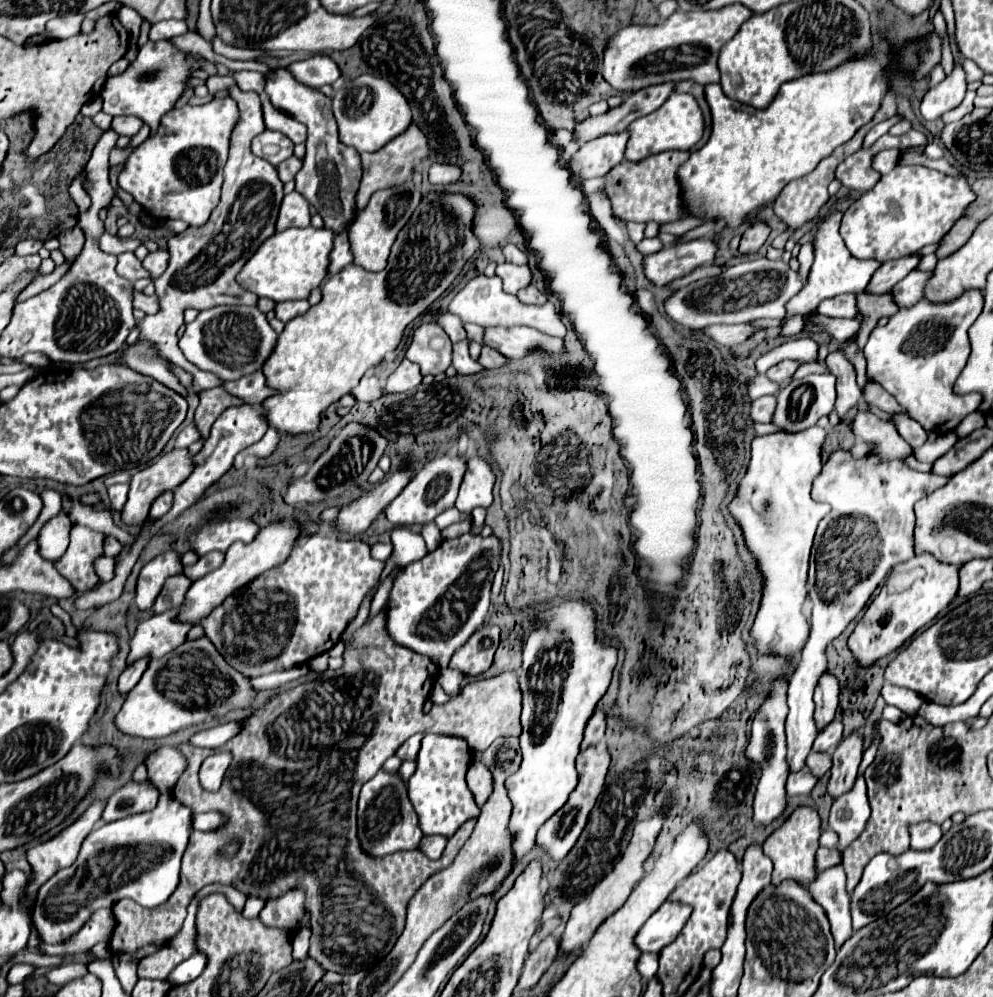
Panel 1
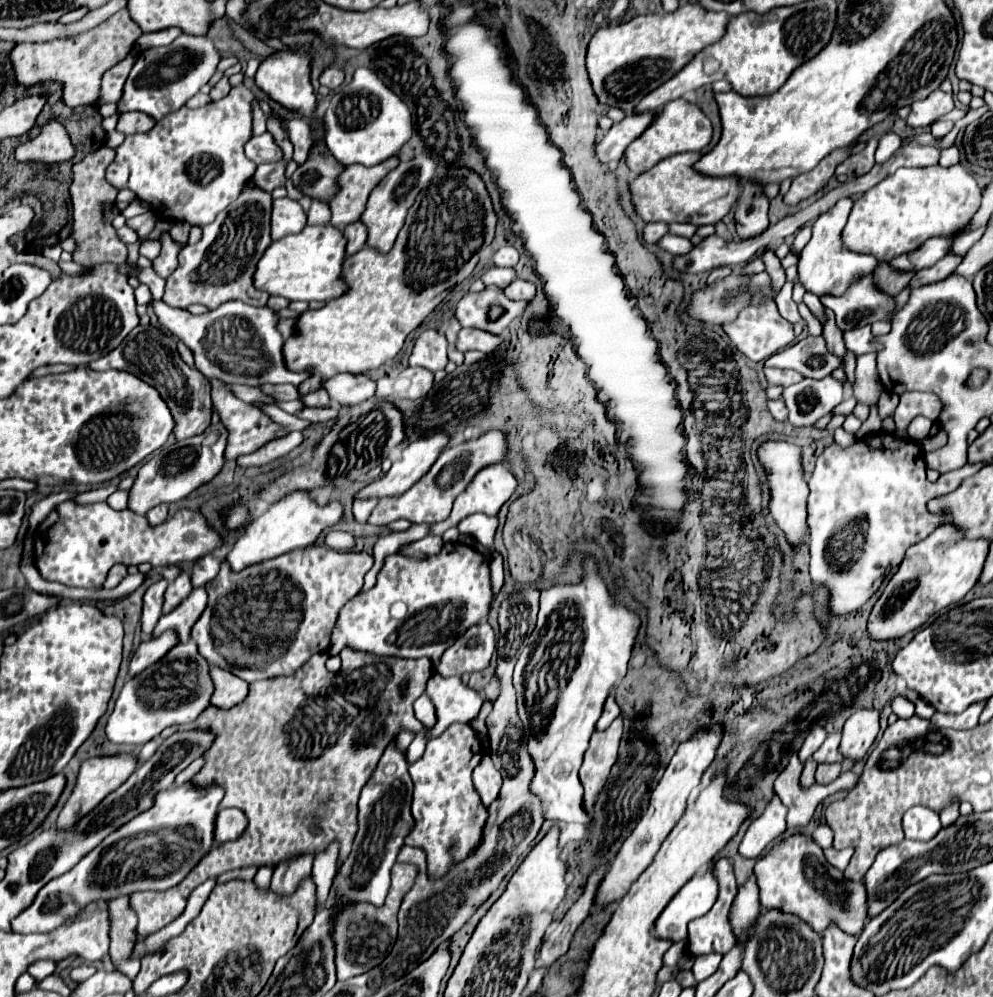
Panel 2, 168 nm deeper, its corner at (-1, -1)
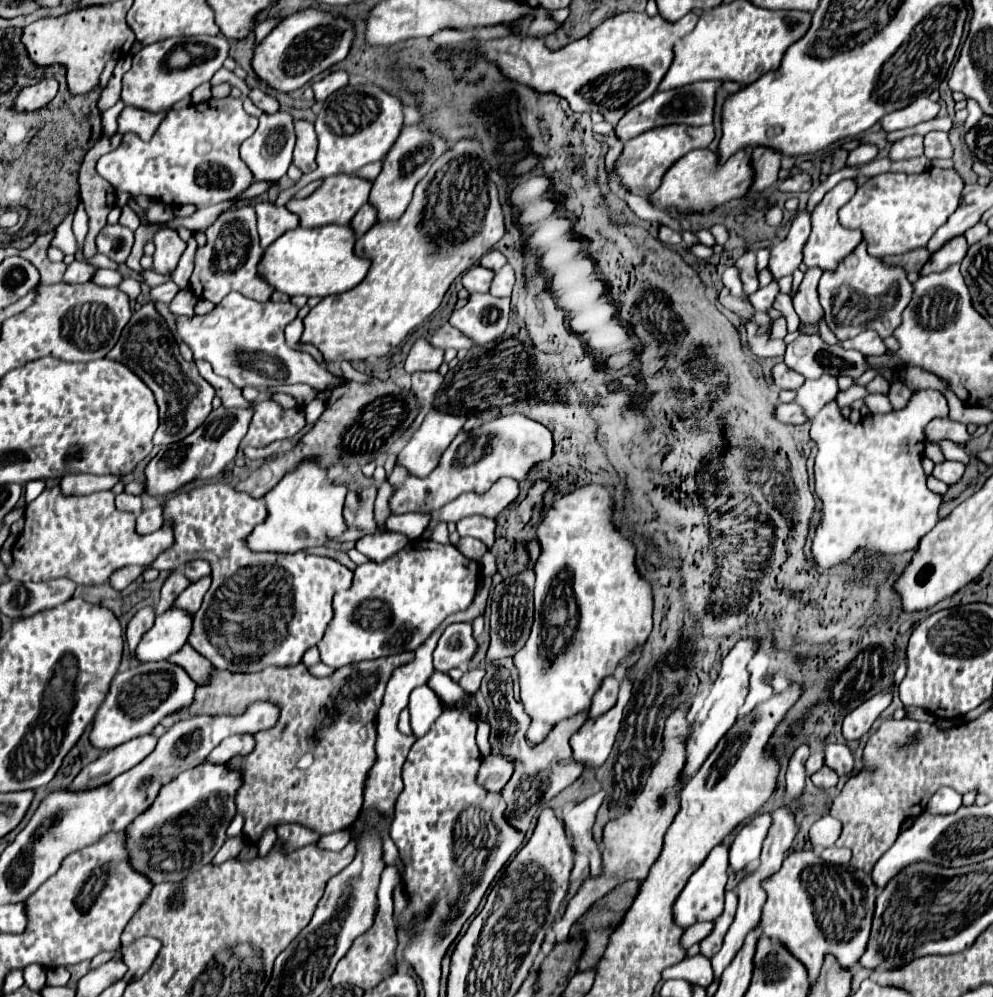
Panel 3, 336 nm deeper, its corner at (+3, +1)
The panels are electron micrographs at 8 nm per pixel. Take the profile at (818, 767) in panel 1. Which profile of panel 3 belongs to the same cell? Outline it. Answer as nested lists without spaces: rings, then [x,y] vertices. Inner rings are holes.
[[[823,765],[817,773],[811,775],[813,785],[819,787],[819,789],[831,789],[831,787],[835,787],[837,785],[837,779],[839,779],[837,773],[833,769],[829,769],[827,765]]]

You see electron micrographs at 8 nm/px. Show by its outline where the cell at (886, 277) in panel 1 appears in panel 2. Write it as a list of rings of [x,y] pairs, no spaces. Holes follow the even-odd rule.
[[[951,235],[949,237],[935,237],[935,239],[925,241],[919,249],[915,249],[911,253],[891,259],[889,265],[899,271],[919,271],[919,269],[935,265],[939,259],[943,259],[947,255],[949,247],[951,247]]]

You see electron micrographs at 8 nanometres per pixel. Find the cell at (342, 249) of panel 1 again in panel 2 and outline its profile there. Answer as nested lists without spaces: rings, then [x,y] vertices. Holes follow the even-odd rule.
[[[355,221],[355,223],[347,225],[345,231],[343,231],[343,235],[347,239],[347,251],[345,251],[345,255],[355,255],[359,249],[365,247],[367,229],[361,225],[361,221]]]

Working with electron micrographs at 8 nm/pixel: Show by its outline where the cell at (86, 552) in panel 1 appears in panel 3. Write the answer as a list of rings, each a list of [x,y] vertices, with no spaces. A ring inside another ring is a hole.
[[[55,485],[27,505],[25,527],[11,549],[13,563],[7,567],[7,577],[23,583],[67,577],[77,585],[101,585],[121,567],[153,563],[169,545],[173,545],[173,531],[167,525],[151,535],[137,535],[135,515],[115,509],[113,491],[63,495]]]

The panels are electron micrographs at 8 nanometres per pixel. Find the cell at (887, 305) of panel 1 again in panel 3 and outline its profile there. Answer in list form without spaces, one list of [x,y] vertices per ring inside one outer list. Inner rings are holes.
[[[919,247],[915,251],[907,251],[907,255],[893,255],[893,257],[885,257],[885,263],[891,265],[899,265],[905,271],[919,271],[923,267],[923,263],[927,263],[929,259],[929,251],[925,247]]]

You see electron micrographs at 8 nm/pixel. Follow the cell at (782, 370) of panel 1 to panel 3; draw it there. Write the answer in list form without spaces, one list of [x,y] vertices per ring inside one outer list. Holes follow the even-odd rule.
[[[777,363],[773,367],[773,379],[775,379],[775,385],[781,387],[781,389],[799,389],[803,385],[803,381],[805,381],[803,375],[795,373],[785,363]]]

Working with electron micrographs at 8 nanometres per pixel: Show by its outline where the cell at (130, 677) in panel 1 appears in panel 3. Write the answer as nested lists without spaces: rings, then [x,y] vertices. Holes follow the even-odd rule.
[[[177,607],[159,615],[137,647],[139,661],[163,661],[179,651],[191,633],[191,619],[191,613]]]

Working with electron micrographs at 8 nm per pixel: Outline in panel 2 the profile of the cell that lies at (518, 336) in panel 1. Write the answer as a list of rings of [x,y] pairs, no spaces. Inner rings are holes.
[[[461,329],[459,339],[457,339],[457,349],[463,353],[477,349],[477,351],[483,351],[487,355],[493,355],[501,343],[503,343],[501,335],[487,333],[481,329]]]

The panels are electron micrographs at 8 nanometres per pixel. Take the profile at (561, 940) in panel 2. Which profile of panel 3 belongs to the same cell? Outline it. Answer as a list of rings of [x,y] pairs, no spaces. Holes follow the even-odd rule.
[[[689,701],[681,703],[665,721],[665,731],[663,731],[663,751],[659,761],[651,767],[651,775],[645,781],[645,785],[641,787],[641,791],[635,795],[633,803],[629,805],[627,813],[623,813],[621,817],[609,821],[605,825],[603,831],[603,863],[605,863],[605,871],[601,877],[593,879],[589,877],[579,893],[571,899],[571,903],[567,905],[567,911],[561,919],[557,919],[553,923],[553,931],[555,931],[555,939],[557,943],[565,941],[569,937],[569,929],[571,925],[583,915],[587,913],[587,909],[601,899],[603,895],[607,895],[613,887],[629,881],[631,879],[645,879],[647,871],[651,869],[651,863],[655,863],[655,857],[659,857],[659,851],[663,847],[663,837],[667,827],[673,823],[677,811],[679,811],[679,793],[683,789],[683,767],[687,761],[685,755],[685,745],[681,747],[681,741],[685,743],[691,735],[691,721],[689,721]]]

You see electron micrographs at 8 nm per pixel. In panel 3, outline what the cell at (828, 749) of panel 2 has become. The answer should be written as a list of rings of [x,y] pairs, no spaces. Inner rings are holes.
[[[833,743],[825,747],[825,765],[835,769],[837,775],[849,775],[855,769],[855,759],[847,745]]]

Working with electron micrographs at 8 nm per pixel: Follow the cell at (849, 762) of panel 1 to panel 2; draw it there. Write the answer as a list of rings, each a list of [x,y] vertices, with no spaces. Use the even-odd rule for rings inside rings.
[[[871,709],[857,711],[845,721],[839,751],[843,753],[845,759],[857,763],[865,757],[877,733],[879,733],[879,711]]]

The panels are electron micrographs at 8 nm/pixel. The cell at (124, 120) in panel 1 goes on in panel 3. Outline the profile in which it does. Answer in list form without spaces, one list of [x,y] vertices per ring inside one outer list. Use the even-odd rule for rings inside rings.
[[[125,107],[119,115],[119,133],[127,133],[133,131],[137,133],[143,141],[151,139],[151,135],[155,133],[155,129],[159,127],[159,123],[165,119],[167,111],[159,111],[159,113],[151,113],[145,109],[137,109],[137,107]]]

